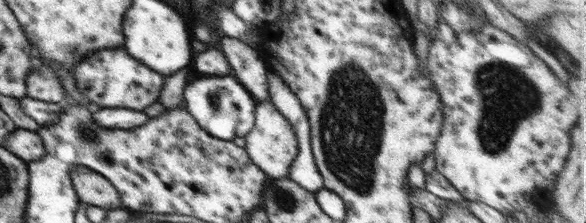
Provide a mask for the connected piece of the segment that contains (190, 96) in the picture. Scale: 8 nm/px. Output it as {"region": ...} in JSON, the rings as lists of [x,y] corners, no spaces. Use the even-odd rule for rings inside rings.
{"region":[[[233,75],[196,76],[183,90],[185,108],[208,134],[221,141],[245,138],[255,124],[256,103],[245,86]]]}

